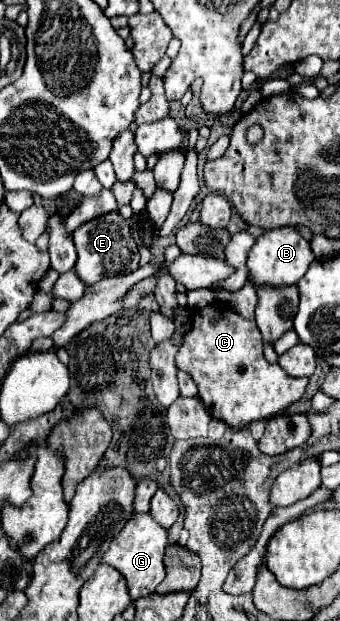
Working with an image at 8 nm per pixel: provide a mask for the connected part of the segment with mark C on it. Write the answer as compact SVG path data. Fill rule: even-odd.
M221 304L205 306L193 314L193 330L185 336L185 342L177 352L177 366L181 370L185 370L199 386L199 398L201 398L205 410L213 418L223 420L227 426L231 426L235 430L245 428L247 424L251 424L255 420L267 420L267 418L283 412L287 406L291 406L293 402L297 402L303 396L303 392L309 384L307 378L285 376L285 372L279 364L269 364L263 356L263 340L261 340L261 332L259 332L257 324L251 320L245 320L237 312L233 312Z

